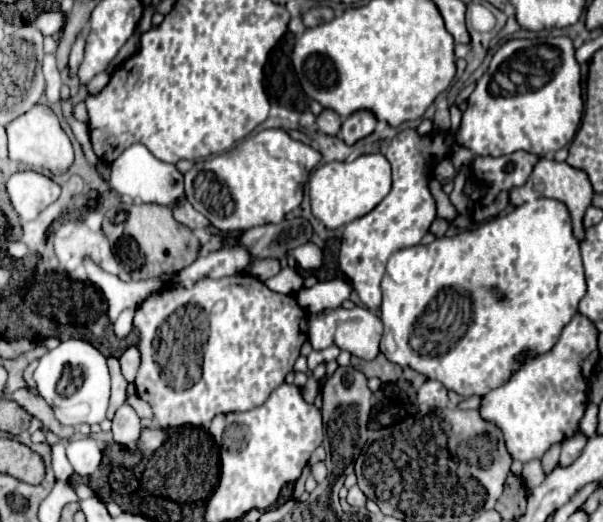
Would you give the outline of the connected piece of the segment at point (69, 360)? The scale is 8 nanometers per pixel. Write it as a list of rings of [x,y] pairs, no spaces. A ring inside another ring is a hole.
[[[67,339],[57,349],[47,351],[35,369],[35,381],[39,395],[55,411],[55,417],[63,425],[77,427],[81,423],[101,423],[107,413],[111,377],[105,357],[91,345],[79,339]]]

